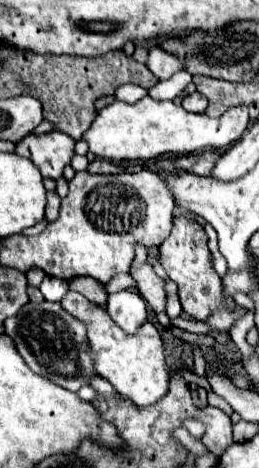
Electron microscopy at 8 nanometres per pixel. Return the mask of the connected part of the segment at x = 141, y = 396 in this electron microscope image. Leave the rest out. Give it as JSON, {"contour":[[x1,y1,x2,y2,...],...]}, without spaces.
{"contour":[[67,292,67,296,61,300,61,306,73,318,85,324,95,372,101,374,101,378,109,380,119,394,131,398,137,406,151,406,161,396,167,394,169,366,165,362,165,352,163,352,163,342,159,338,159,332,151,322,143,322,137,328,137,334,127,334,111,320,105,308,89,302,79,292]]}

